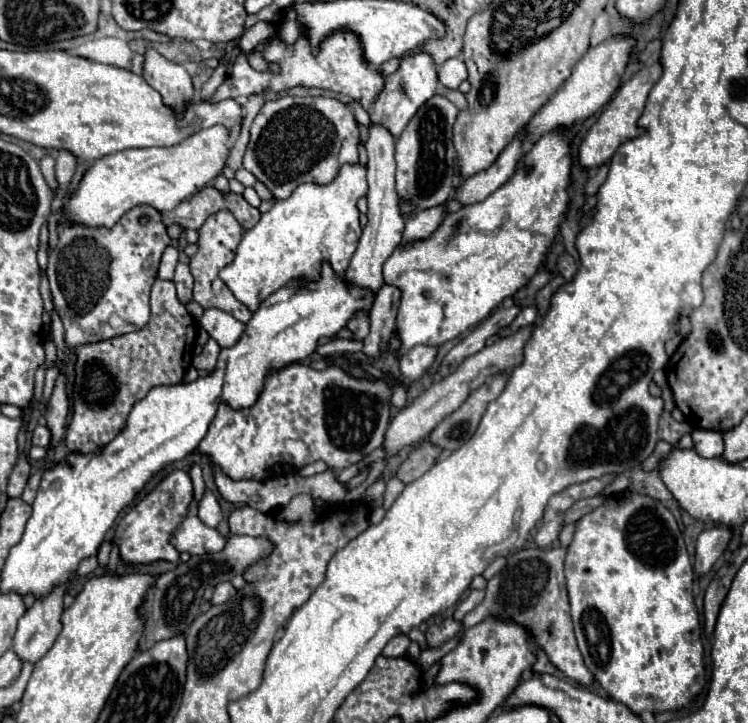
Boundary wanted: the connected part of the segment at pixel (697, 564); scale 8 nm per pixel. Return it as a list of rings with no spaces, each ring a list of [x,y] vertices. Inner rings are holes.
[[[716,525],[712,529],[706,529],[698,535],[696,541],[696,559],[694,559],[694,569],[698,575],[706,575],[716,559],[724,553],[728,547],[728,541],[732,539],[732,529],[726,525]]]

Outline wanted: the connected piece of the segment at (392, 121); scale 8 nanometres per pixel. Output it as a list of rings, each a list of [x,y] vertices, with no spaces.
[[[430,53],[406,55],[400,59],[398,71],[384,79],[384,89],[374,101],[374,109],[370,109],[370,119],[390,129],[390,133],[396,137],[408,125],[408,119],[412,119],[418,107],[424,105],[430,97],[434,97],[436,87],[438,87],[438,67],[434,63],[434,57]]]

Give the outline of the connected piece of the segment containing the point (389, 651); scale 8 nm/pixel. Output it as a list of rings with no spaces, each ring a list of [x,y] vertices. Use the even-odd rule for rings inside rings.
[[[396,635],[396,637],[384,647],[382,655],[388,657],[388,659],[390,659],[390,657],[404,657],[408,645],[410,645],[410,639],[408,639],[406,635]]]

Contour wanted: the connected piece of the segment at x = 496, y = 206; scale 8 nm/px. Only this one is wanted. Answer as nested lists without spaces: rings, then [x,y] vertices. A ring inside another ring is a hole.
[[[556,127],[532,145],[532,149],[522,157],[514,177],[488,199],[474,205],[464,205],[456,213],[450,213],[430,239],[416,241],[408,247],[398,247],[388,257],[384,263],[384,281],[402,289],[396,321],[402,347],[396,355],[402,355],[414,345],[442,345],[450,339],[456,339],[466,329],[484,321],[506,297],[514,297],[530,283],[566,219],[570,203],[568,189],[572,185],[570,173],[572,155],[566,127]],[[422,291],[428,291],[430,297],[422,299]]]

